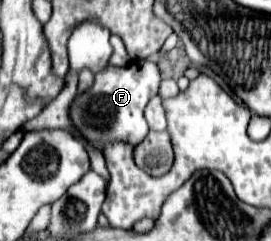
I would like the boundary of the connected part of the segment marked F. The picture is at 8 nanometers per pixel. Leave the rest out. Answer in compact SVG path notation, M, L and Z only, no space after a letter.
M133 61L127 67L107 67L103 73L95 75L95 81L83 93L77 91L73 103L69 105L71 129L95 147L107 145L107 141L127 141L129 145L139 145L145 139L149 127L143 117L147 101L159 89L159 69L151 61Z

